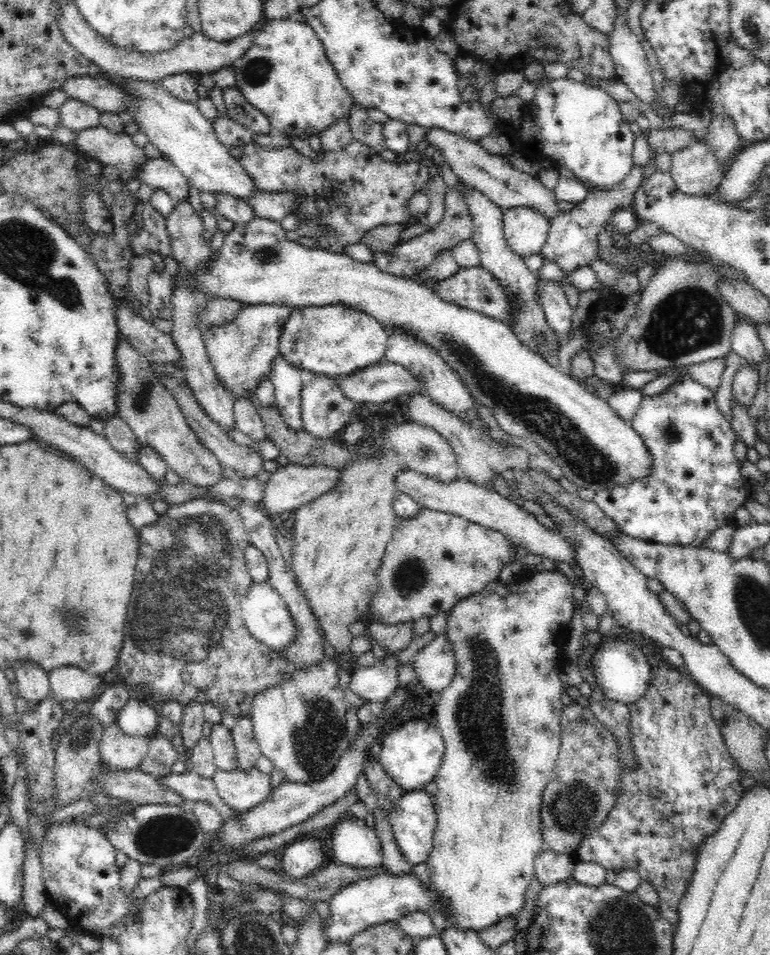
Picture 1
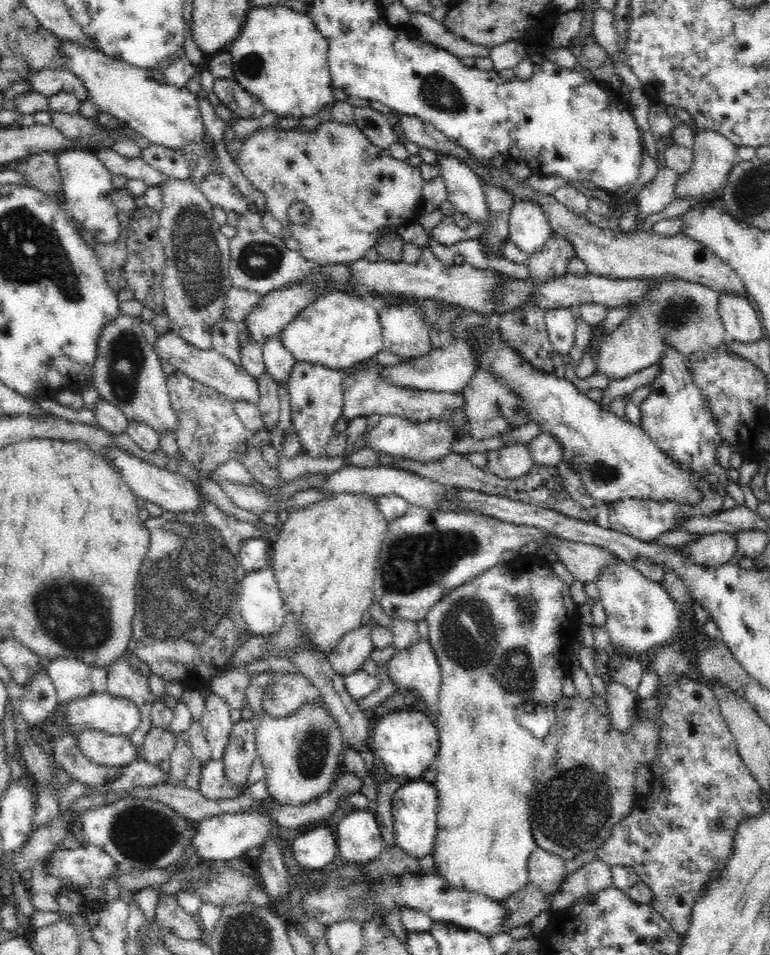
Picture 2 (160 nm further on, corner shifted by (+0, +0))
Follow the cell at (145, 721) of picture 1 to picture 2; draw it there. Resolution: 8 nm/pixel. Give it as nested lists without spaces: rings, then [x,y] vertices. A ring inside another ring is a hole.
[[[106,692],[93,693],[62,705],[60,708],[64,708],[66,722],[77,730],[129,737],[140,726],[140,710],[134,702]]]

